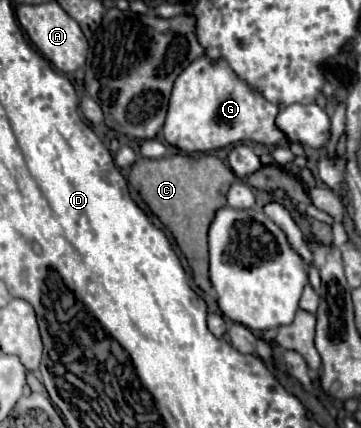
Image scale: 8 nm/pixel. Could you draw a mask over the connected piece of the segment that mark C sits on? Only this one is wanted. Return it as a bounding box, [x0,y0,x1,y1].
[128,154,234,292]

